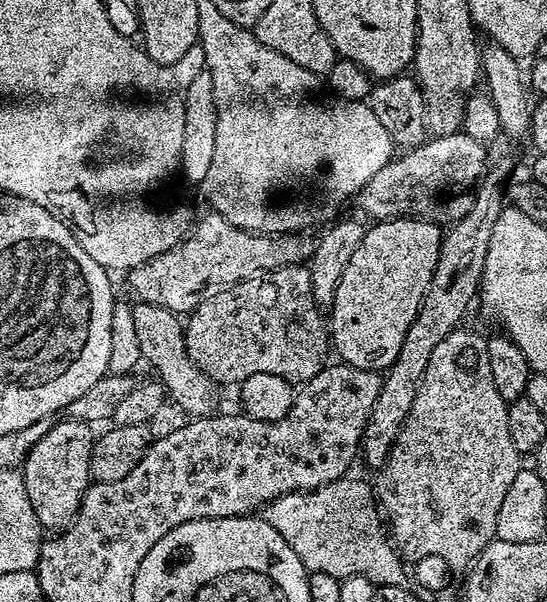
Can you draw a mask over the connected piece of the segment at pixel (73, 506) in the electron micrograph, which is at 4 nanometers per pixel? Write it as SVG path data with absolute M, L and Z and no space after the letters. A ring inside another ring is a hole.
M66 417L62 421L62 423L60 421L53 422L50 433L46 433L46 437L42 437L42 441L38 441L38 445L34 445L34 449L26 457L22 468L26 497L30 497L34 517L38 517L41 528L48 533L59 533L74 522L78 509L82 505L82 497L88 492L89 486L93 482L90 469L90 457L94 442L93 428L77 419Z

